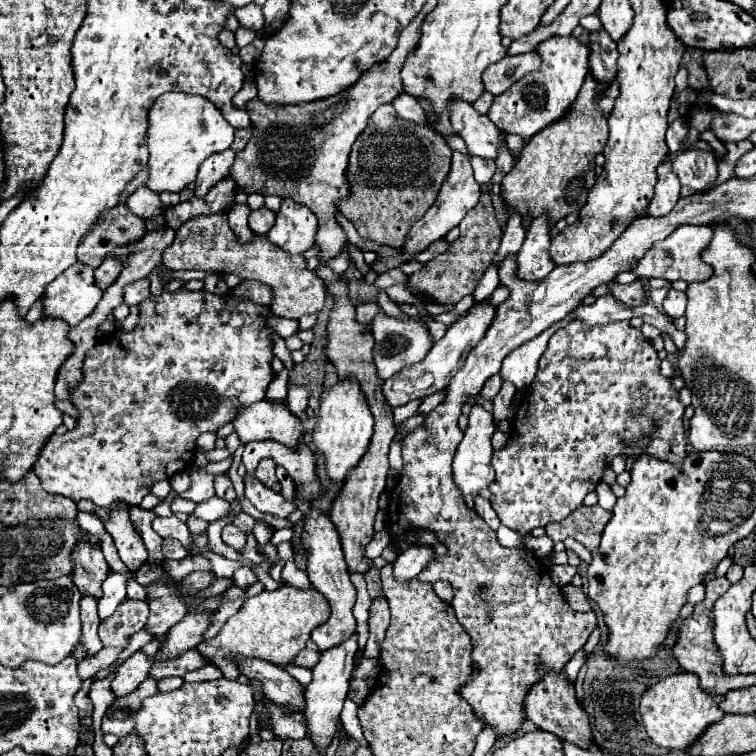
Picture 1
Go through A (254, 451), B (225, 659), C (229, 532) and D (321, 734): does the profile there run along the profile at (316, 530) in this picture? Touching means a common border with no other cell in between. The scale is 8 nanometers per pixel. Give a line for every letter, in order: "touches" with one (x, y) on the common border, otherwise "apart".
A: touches (306, 498)
B: touches (329, 608)
C: apart
D: touches (340, 642)

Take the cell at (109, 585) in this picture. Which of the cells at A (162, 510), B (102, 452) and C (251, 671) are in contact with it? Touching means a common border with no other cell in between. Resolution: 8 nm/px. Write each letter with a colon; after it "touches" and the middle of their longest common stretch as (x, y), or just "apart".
A: apart
B: apart
C: apart

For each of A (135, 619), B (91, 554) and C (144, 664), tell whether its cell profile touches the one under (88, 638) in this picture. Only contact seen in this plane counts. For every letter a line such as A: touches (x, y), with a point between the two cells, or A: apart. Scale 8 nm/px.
A: touches (98, 634)
B: touches (92, 595)
C: apart

